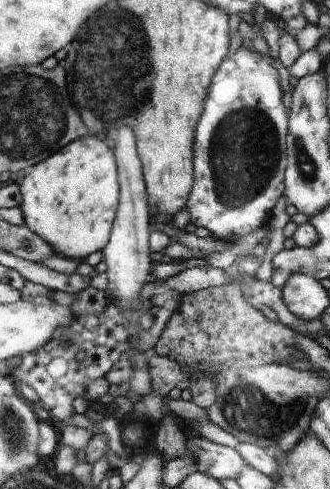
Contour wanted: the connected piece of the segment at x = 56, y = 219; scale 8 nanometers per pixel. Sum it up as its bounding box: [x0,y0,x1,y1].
[20,137,119,262]

